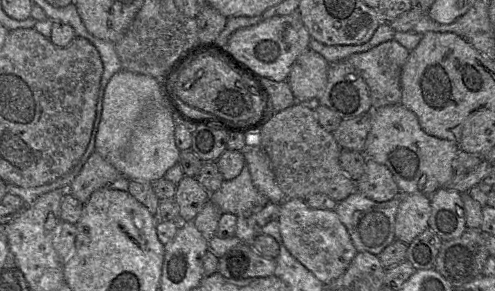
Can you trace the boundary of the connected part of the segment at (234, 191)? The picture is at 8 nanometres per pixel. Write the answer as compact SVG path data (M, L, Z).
M245 164L237 177L230 181L224 180L220 189L210 194L209 200L217 205L222 213L232 213L234 215L238 215L248 209L261 210L269 203L268 198L254 186L247 164Z

